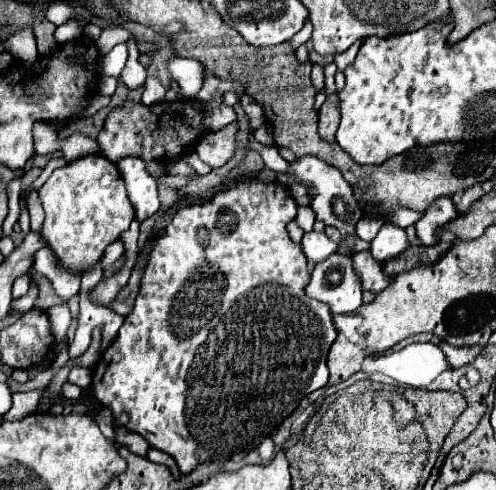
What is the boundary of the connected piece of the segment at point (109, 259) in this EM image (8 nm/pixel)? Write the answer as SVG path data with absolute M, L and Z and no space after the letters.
M114 241L114 243L110 243L108 245L108 249L106 249L106 253L104 253L104 257L102 257L102 267L106 269L106 267L110 267L114 261L118 261L120 257L124 255L124 245L122 245L122 241Z

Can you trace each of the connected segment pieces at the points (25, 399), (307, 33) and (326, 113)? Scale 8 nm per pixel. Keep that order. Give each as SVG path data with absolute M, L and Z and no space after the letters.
M32 389L32 391L24 391L24 393L14 393L14 401L12 401L12 409L4 415L4 421L16 421L22 419L30 413L36 411L42 395L46 389Z
M306 21L306 23L304 23L304 27L302 27L294 37L292 37L292 47L294 47L294 49L298 49L298 47L300 47L300 45L304 45L310 37L312 37L312 25L310 25L310 21Z
M332 93L326 103L320 109L320 119L318 119L318 135L328 141L328 143L336 143L336 129L340 123L340 111L338 111L338 97L336 93Z

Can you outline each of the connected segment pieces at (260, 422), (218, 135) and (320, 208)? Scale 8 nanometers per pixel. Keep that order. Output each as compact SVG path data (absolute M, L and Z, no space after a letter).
M242 179L236 183L236 187L216 193L208 203L178 209L172 223L166 227L166 233L156 241L150 253L132 313L124 319L112 345L102 351L102 357L98 359L102 367L92 369L94 397L112 411L114 427L124 427L132 433L138 433L150 443L150 447L172 455L182 473L192 473L194 467L206 461L230 459L236 453L256 449L264 437L276 433L280 423L298 409L304 397L328 383L326 357L338 337L338 331L334 327L330 307L312 297L306 297L304 289L310 281L306 257L302 249L292 243L286 229L286 225L296 217L296 209L298 205L284 185L262 183L254 179Z
M230 123L222 131L210 133L210 137L204 137L196 145L198 157L214 169L226 165L236 151L236 135L238 135L238 125L236 123Z
M306 155L298 163L292 163L292 173L288 173L288 175L290 175L290 183L308 183L310 185L312 209L314 209L318 221L336 227L342 233L342 237L356 235L356 223L362 219L362 211L354 199L350 185L344 181L344 177L338 169L326 165L316 155Z

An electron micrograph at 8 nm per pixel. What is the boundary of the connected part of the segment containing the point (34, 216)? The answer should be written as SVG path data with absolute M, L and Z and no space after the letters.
M30 193L28 199L28 213L30 213L30 223L32 223L32 231L40 231L42 229L42 221L44 221L44 209L40 203L38 193Z

